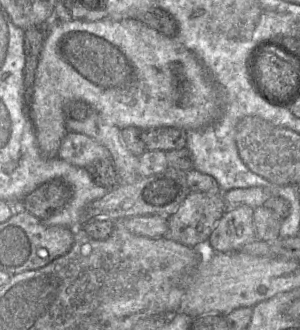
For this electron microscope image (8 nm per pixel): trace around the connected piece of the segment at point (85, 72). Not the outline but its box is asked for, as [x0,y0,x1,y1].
[29,18,222,158]

